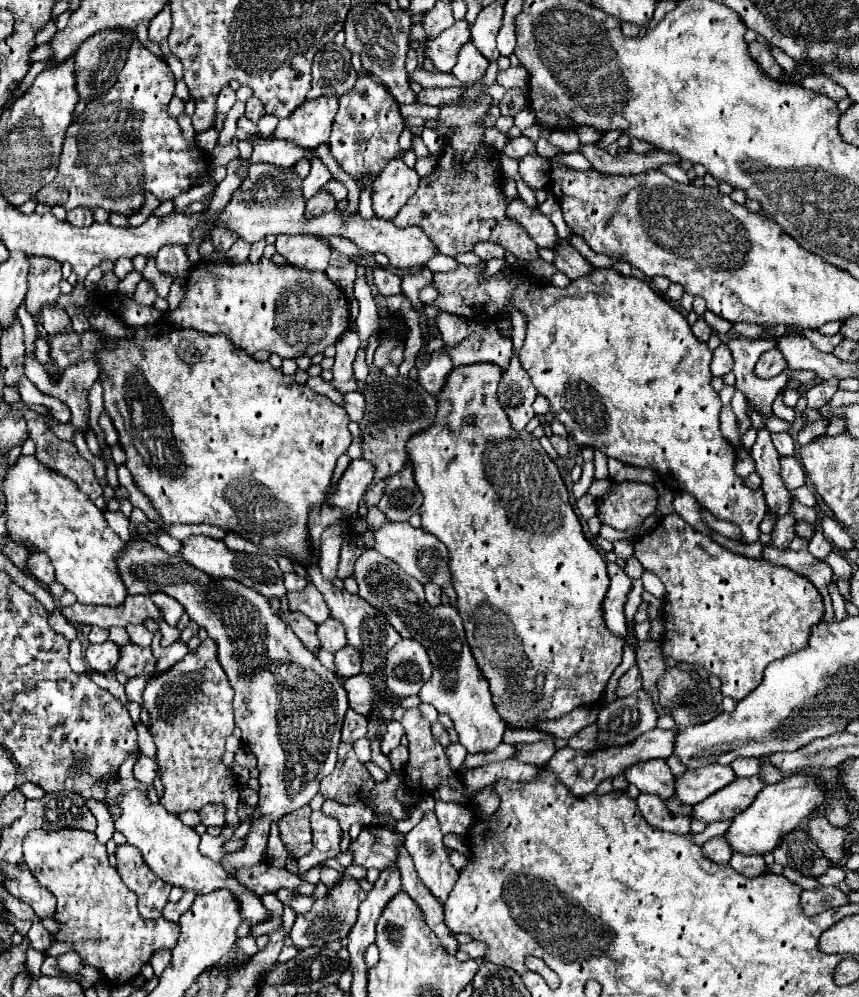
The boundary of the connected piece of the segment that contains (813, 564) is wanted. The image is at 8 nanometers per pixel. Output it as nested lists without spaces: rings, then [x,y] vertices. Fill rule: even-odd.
[[[764,548],[764,560],[778,564],[778,566],[784,566],[784,568],[790,568],[790,570],[806,576],[820,590],[820,594],[824,598],[824,606],[826,606],[824,622],[828,624],[828,622],[834,620],[832,600],[830,600],[830,594],[828,594],[828,582],[832,578],[832,568],[826,562],[814,558],[806,550],[794,552],[794,550],[780,550],[780,548]]]

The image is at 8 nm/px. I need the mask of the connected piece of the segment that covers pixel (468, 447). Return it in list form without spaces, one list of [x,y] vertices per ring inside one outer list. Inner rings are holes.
[[[478,362],[476,366],[460,366],[454,368],[448,376],[446,388],[438,398],[440,406],[438,406],[438,416],[436,422],[424,430],[424,434],[416,434],[416,438],[412,438],[412,442],[408,442],[408,456],[412,460],[412,468],[414,468],[414,480],[424,496],[424,502],[420,506],[420,516],[422,516],[422,528],[430,534],[434,534],[440,542],[446,544],[446,548],[450,550],[450,572],[452,572],[452,580],[454,580],[454,590],[458,596],[456,608],[464,620],[464,628],[466,628],[466,640],[470,644],[470,650],[474,654],[474,660],[478,664],[478,668],[482,670],[484,678],[490,684],[490,692],[492,692],[492,700],[494,706],[500,714],[500,718],[516,728],[516,730],[526,730],[532,728],[536,722],[542,720],[558,720],[564,714],[572,712],[574,708],[582,706],[582,704],[594,704],[600,700],[600,694],[606,688],[608,678],[612,676],[614,668],[622,662],[622,652],[624,652],[624,640],[616,634],[612,634],[606,624],[604,624],[604,612],[602,612],[602,602],[606,598],[608,592],[608,572],[606,572],[606,562],[602,560],[602,556],[596,552],[596,548],[586,540],[580,520],[574,514],[570,502],[568,502],[568,490],[560,478],[560,472],[556,468],[556,464],[552,462],[552,458],[544,452],[544,448],[540,446],[540,442],[524,432],[516,432],[508,426],[508,418],[502,410],[502,406],[498,404],[496,398],[496,388],[500,382],[502,370],[496,364],[490,362]],[[536,678],[542,680],[540,690],[536,686]]]

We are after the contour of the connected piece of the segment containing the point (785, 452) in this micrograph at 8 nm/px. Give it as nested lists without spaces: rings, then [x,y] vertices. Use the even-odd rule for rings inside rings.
[[[772,433],[772,442],[780,456],[794,456],[794,440],[789,433]]]

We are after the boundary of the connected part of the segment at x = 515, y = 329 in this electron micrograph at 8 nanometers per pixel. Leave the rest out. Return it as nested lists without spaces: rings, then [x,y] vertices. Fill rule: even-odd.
[[[512,306],[510,320],[512,320],[512,342],[514,342],[514,350],[518,352],[522,348],[522,344],[524,344],[524,338],[526,338],[526,318],[524,318],[522,312],[518,312]]]

